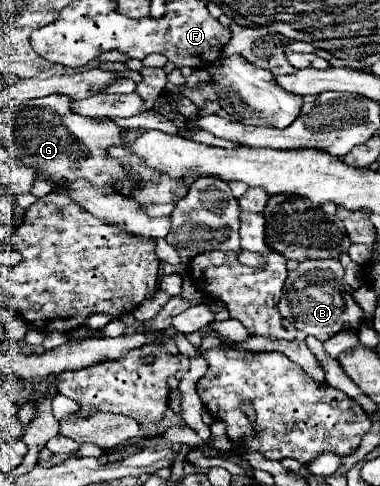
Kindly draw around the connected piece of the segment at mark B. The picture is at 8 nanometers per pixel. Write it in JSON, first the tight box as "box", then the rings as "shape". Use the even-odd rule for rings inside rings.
{"box":[279,260,363,342],"shape":[[[305,260],[297,266],[297,270],[289,272],[283,284],[283,296],[279,302],[279,312],[287,320],[291,318],[293,324],[317,340],[325,342],[333,338],[337,332],[345,330],[359,330],[363,322],[363,310],[355,304],[349,288],[343,284],[345,270],[339,260]],[[323,290],[323,292],[317,292]]]}

